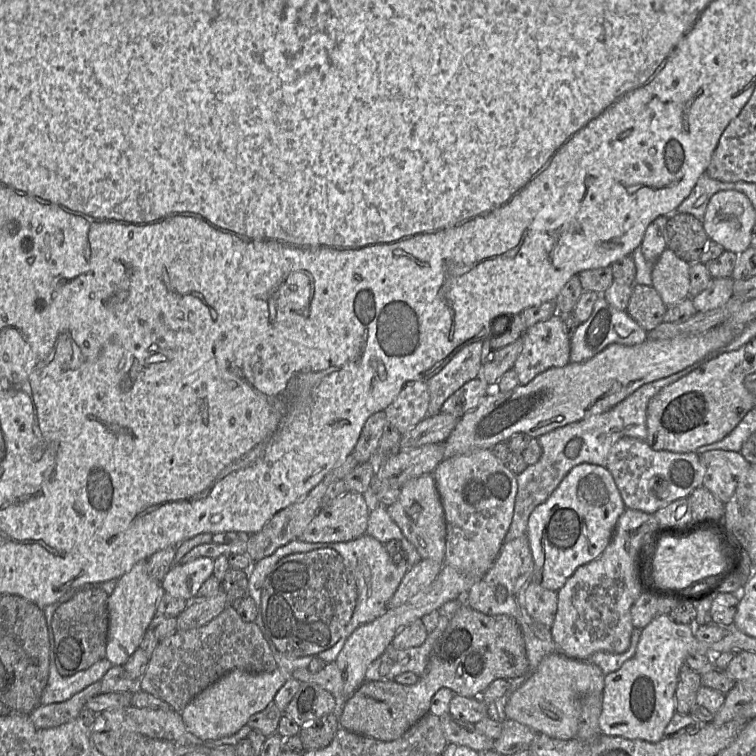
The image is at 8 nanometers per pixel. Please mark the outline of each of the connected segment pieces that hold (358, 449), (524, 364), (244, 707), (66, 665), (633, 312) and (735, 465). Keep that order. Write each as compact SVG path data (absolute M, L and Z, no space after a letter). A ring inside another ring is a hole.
M379 411L372 414L365 422L353 451L353 456L359 464L373 461L375 458L386 421L385 411Z
M553 315L527 328L522 334L523 347L513 370L520 384L527 384L541 372L570 363L570 338L563 315Z
M278 667L272 672L249 673L233 670L198 694L180 713L188 731L201 740L231 736L246 725L254 714L264 710L292 674Z
M116 581L87 585L61 601L43 608L50 636L50 652L54 656L57 670L63 676L72 676L84 671L106 658L108 597Z
M634 283L626 312L647 332L663 323L667 306L654 287Z
M710 450L699 454L705 468L702 486L715 495L723 504L733 496L741 477L751 464L740 452Z

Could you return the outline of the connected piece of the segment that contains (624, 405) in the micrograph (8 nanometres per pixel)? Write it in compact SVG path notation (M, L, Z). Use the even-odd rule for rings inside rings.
M697 366L687 367L676 374L642 385L605 413L567 424L536 438L542 448L542 455L535 464L528 465L516 476L518 491L515 497L513 519L504 542L527 535L528 519L533 510L549 498L573 467L589 463L606 468L609 451L619 439L630 437L646 441L646 412L650 400L663 387L677 381Z

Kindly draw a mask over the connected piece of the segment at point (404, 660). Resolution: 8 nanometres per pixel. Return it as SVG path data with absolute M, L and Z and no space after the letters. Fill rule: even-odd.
M440 614L436 628L427 635L423 644L404 650L397 650L388 645L385 651L367 668L366 681L389 681L404 672L413 672L422 676L427 668L430 654L447 628L450 620Z

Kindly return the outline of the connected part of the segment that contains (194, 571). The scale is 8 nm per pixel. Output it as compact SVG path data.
M200 557L184 564L175 565L161 582L165 593L186 601L198 594L203 583L214 575L214 559Z

